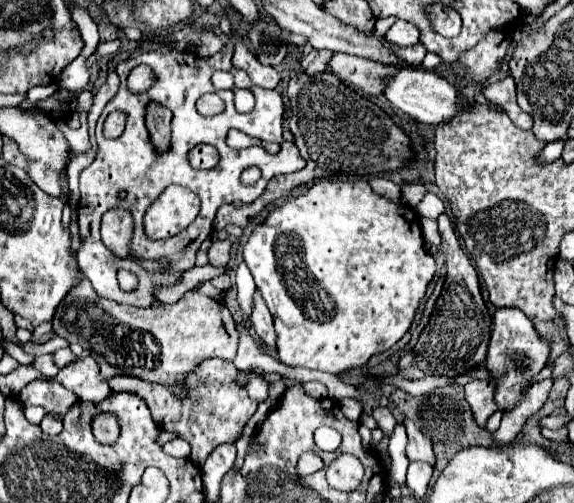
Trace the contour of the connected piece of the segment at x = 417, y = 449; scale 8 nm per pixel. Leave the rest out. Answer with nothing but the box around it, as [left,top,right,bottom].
[405,421,435,465]

